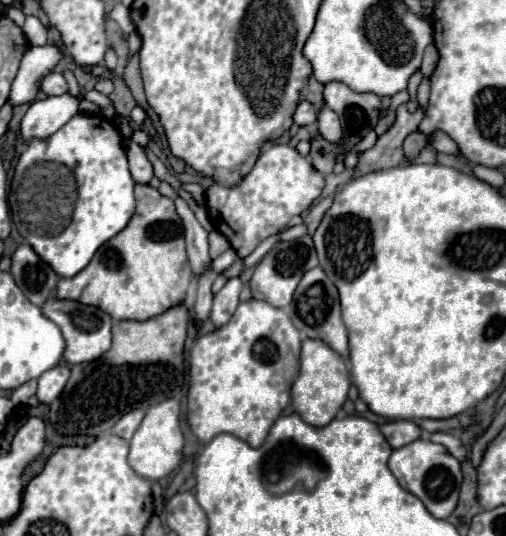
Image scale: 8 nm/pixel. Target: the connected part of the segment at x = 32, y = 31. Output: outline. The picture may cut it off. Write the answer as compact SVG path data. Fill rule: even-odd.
M27 16L22 26L22 32L26 34L28 42L32 46L44 46L46 44L46 28L42 26L42 22L34 16Z

